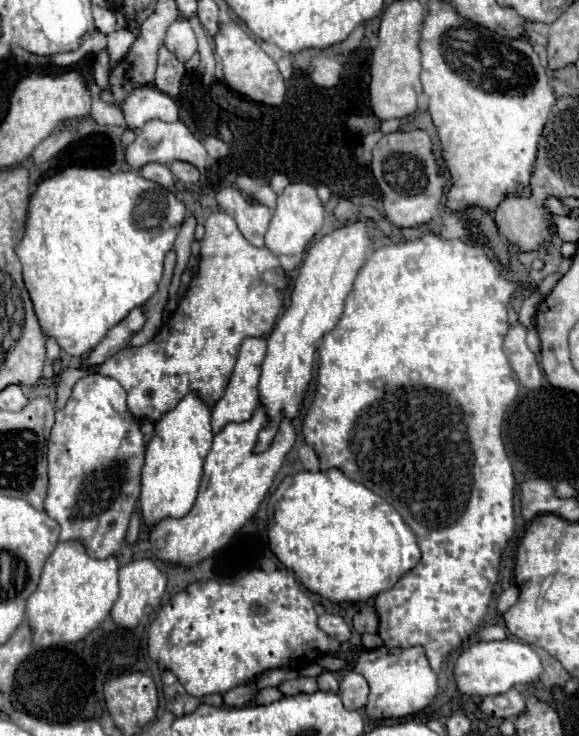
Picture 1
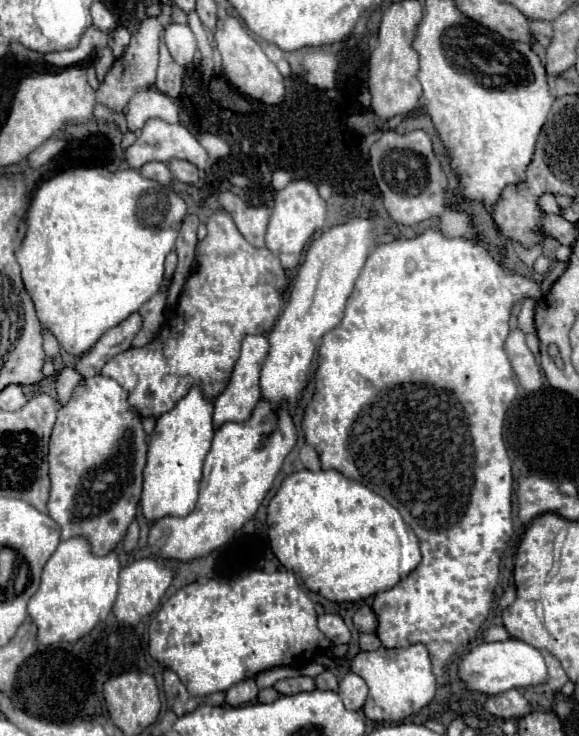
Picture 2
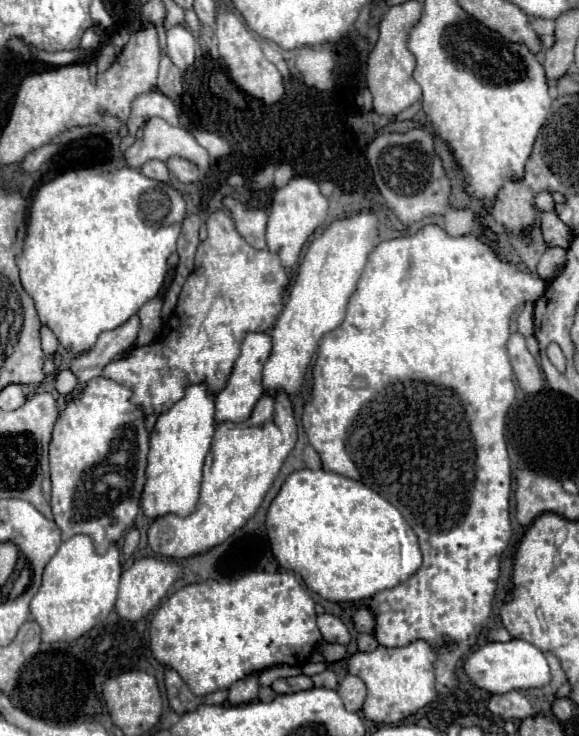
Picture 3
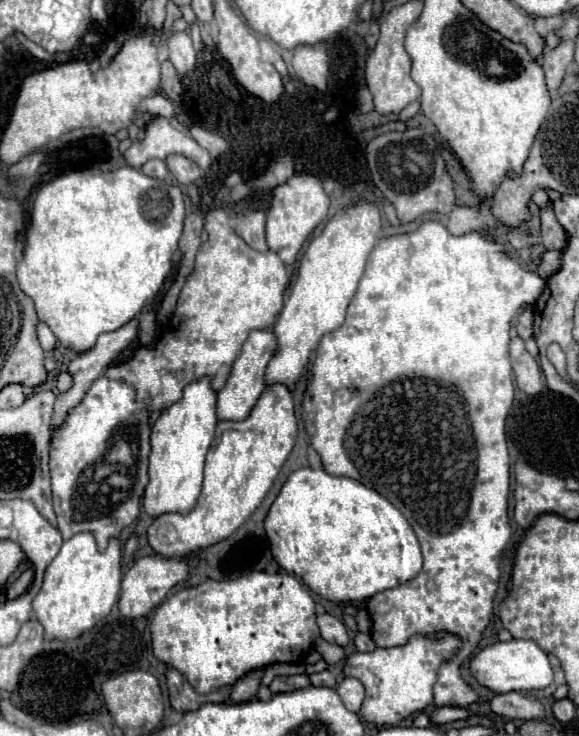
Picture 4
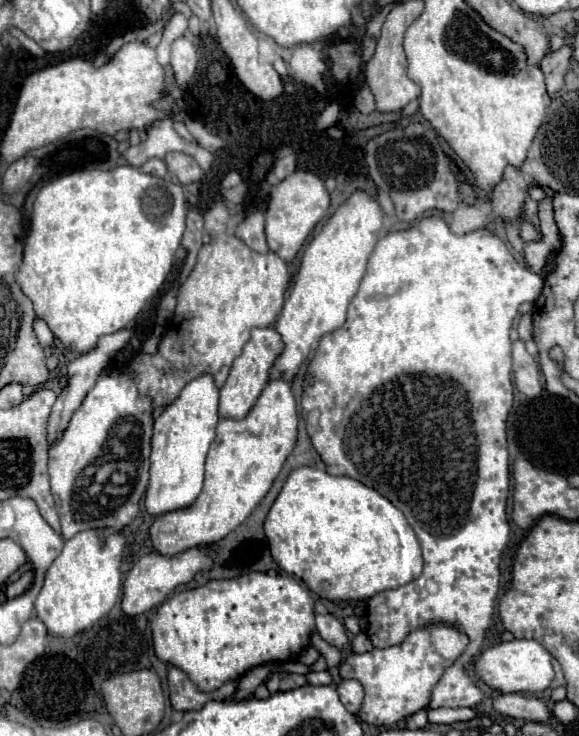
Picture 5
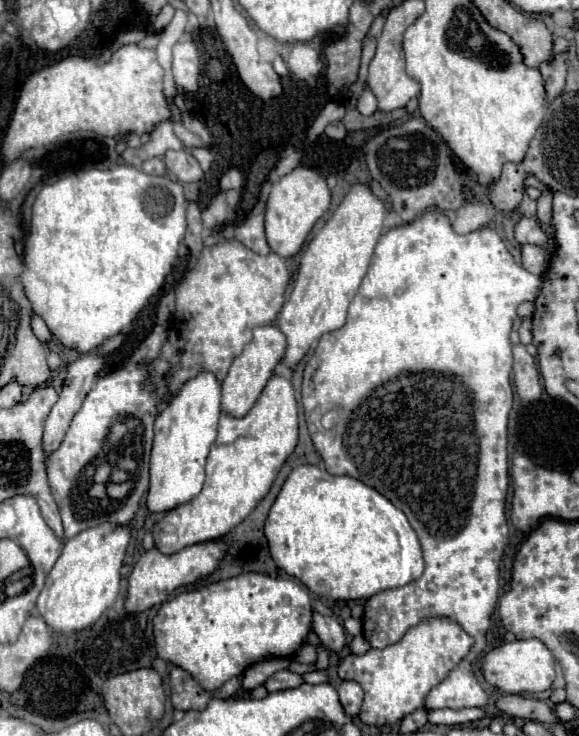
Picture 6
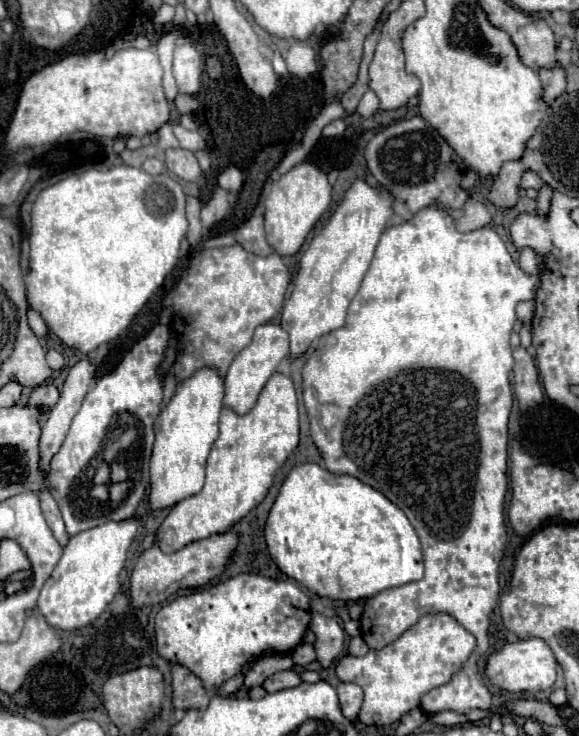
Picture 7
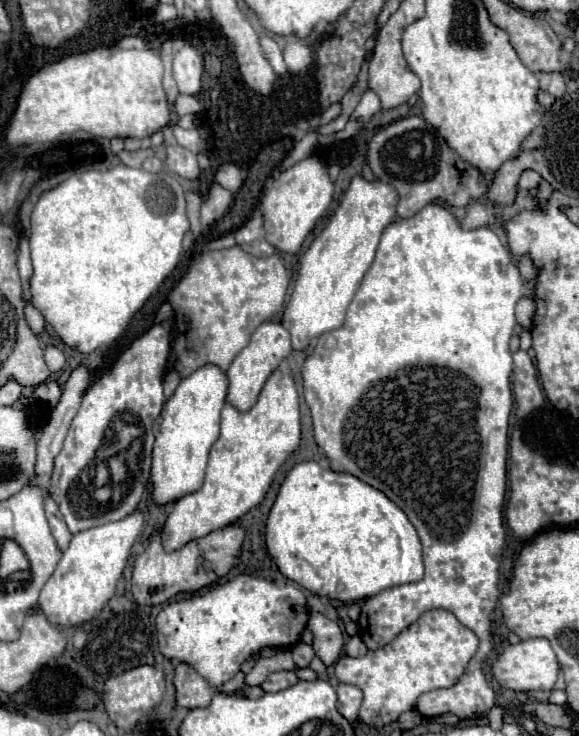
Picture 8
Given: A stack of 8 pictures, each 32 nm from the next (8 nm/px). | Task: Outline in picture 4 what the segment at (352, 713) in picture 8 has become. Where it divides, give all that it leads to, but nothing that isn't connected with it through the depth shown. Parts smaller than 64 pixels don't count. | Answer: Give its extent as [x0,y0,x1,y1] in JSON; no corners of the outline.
[336,678,364,712]

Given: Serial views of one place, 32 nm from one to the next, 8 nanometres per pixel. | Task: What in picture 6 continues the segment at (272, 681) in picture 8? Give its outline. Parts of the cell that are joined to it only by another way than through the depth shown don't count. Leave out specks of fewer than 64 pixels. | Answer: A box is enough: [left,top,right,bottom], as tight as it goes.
[264,670,304,692]

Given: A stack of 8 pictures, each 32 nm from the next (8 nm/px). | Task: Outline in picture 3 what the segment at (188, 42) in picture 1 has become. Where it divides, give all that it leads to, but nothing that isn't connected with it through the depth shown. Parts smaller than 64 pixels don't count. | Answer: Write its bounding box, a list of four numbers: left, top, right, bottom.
[166,26,196,70]

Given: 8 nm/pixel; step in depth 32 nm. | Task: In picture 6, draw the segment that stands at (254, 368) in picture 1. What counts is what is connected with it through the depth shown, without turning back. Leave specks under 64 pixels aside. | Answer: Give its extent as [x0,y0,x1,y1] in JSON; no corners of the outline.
[222,324,286,418]

